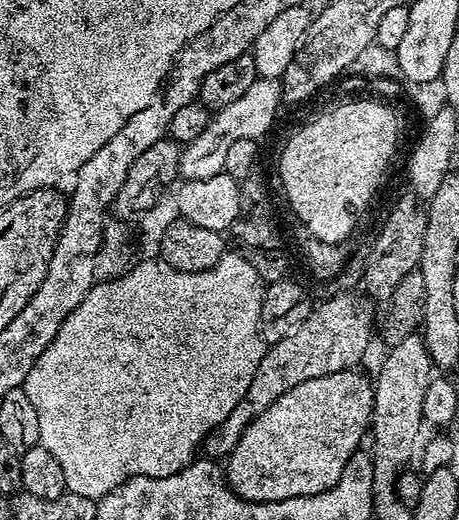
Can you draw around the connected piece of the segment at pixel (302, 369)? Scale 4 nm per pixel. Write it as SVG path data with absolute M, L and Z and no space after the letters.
M356 291L335 295L313 306L310 317L306 317L290 337L282 337L282 341L265 350L254 381L250 381L250 389L246 389L230 417L210 429L202 444L203 454L213 461L227 460L250 421L270 409L282 393L290 393L290 389L294 389L294 385L302 385L302 381L314 381L314 377L326 377L355 368L356 362L367 353L368 342L372 339L372 307L373 300Z

